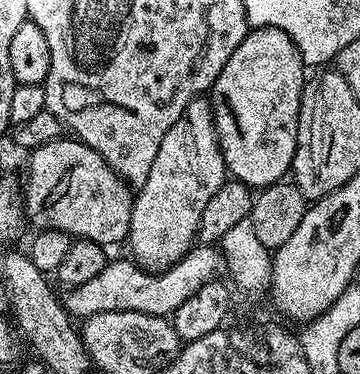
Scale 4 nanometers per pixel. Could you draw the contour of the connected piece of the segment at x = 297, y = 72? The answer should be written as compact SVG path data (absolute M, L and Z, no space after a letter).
M277 28L251 29L238 50L230 54L226 66L222 66L222 74L218 74L218 78L212 83L210 103L224 167L231 179L259 190L281 183L291 173L298 142L298 114L305 79L306 65L298 46L294 46L290 34Z

